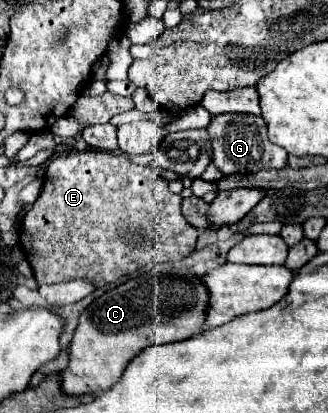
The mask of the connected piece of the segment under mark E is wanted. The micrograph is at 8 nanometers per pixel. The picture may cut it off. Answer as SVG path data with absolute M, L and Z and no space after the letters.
M77 151L53 157L45 171L39 199L23 217L19 233L27 261L39 285L85 279L95 287L117 281L147 263L175 263L193 253L199 231L183 217L181 197L171 193L167 181L147 165L137 165L125 153Z

